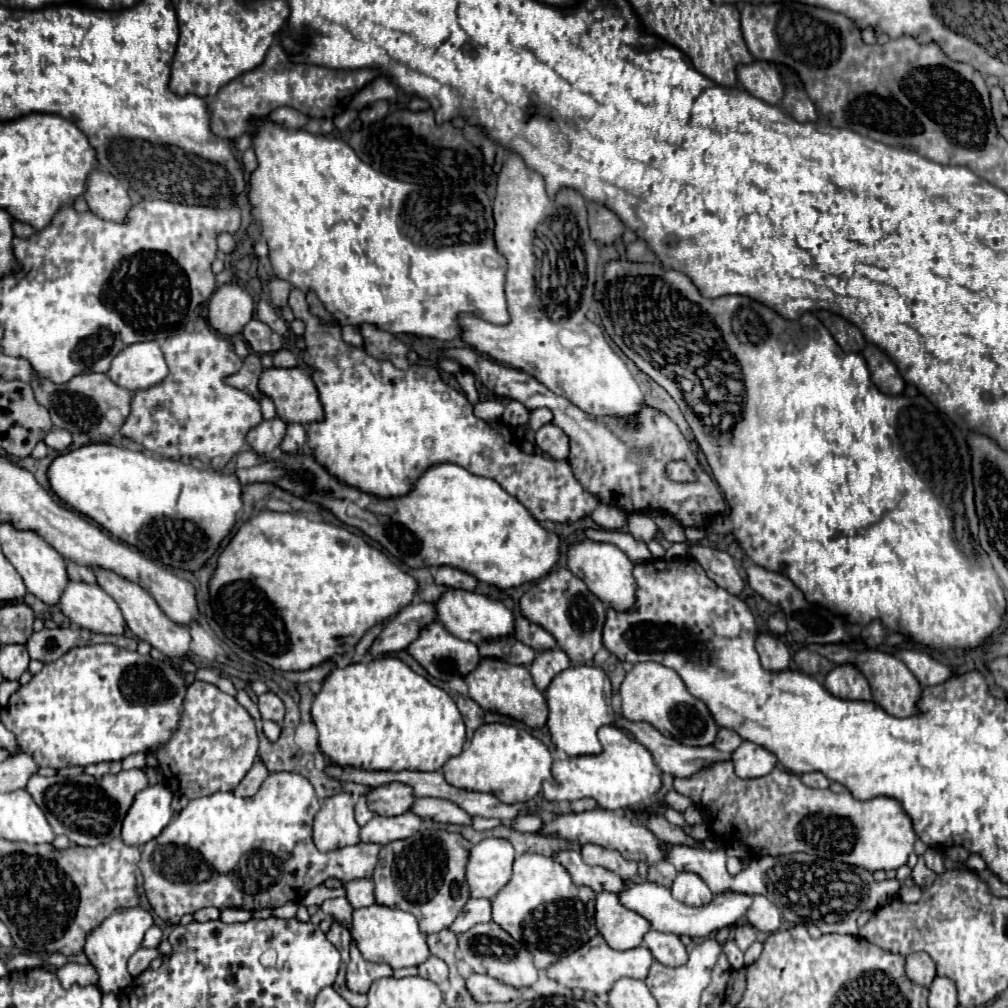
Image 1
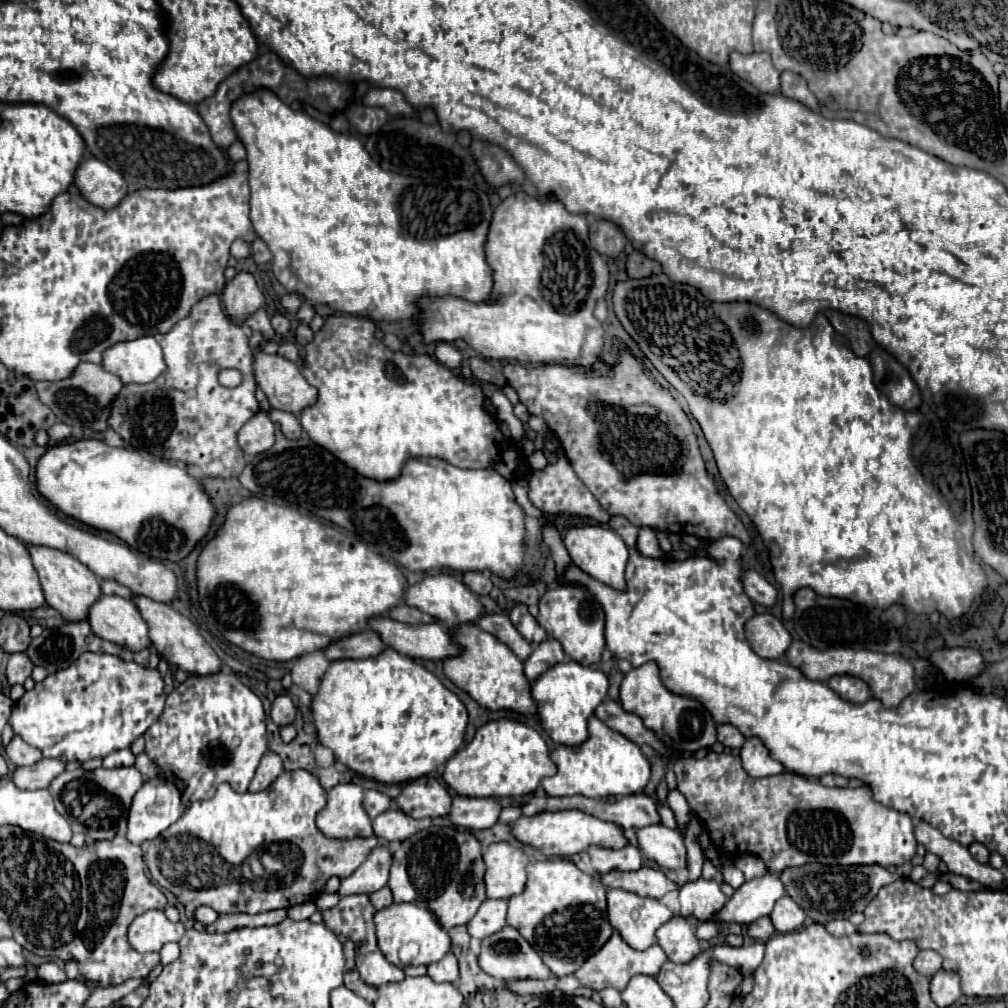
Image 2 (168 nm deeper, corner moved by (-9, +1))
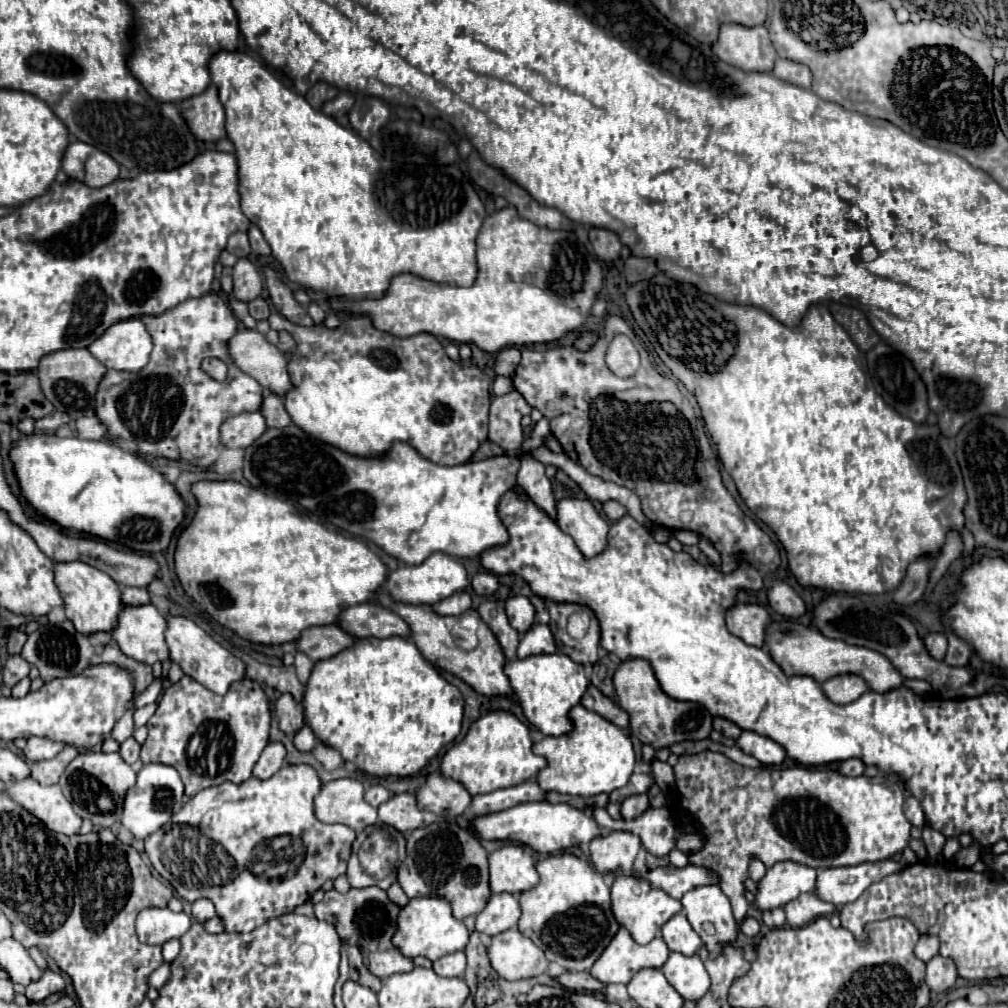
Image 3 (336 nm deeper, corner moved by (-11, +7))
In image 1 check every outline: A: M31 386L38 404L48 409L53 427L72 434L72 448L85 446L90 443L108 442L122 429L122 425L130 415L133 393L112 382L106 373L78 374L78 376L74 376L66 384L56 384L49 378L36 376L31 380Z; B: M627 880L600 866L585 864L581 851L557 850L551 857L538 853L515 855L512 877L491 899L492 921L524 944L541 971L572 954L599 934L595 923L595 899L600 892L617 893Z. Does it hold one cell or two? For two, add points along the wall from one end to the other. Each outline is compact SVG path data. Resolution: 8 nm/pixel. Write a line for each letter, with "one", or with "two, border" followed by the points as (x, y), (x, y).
A: one
B: two, border (551, 857), (566, 870), (577, 884), (586, 885), (597, 894)

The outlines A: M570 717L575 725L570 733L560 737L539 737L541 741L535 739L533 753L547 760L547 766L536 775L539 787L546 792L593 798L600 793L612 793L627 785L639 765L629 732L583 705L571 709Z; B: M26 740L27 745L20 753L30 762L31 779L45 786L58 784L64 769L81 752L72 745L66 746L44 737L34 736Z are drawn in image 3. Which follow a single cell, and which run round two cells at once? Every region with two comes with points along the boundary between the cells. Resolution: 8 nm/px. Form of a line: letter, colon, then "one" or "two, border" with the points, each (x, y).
A: one
B: two, border (65, 745), (51, 758), (30, 762)

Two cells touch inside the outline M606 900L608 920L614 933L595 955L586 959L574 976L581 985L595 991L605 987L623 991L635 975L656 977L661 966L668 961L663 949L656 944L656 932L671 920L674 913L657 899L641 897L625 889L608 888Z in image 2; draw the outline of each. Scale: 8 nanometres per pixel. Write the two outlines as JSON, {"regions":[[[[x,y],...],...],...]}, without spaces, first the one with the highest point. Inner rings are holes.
{"regions":[[[[608,888],[606,900],[609,924],[614,931],[621,934],[625,943],[637,951],[645,951],[656,944],[656,932],[674,916],[673,911],[661,901],[651,897],[641,897],[625,889]]],[[[614,931],[607,943],[595,955],[586,959],[574,976],[581,985],[585,985],[589,989],[595,989],[595,991],[601,991],[605,987],[613,987],[613,989],[623,991],[623,989],[626,989],[629,980],[635,977],[635,975],[651,975],[656,977],[661,966],[666,961],[668,961],[668,957],[658,944],[651,945],[645,951],[637,951],[637,949],[633,949],[633,947],[630,947],[629,944],[623,941],[618,931]]]]}

